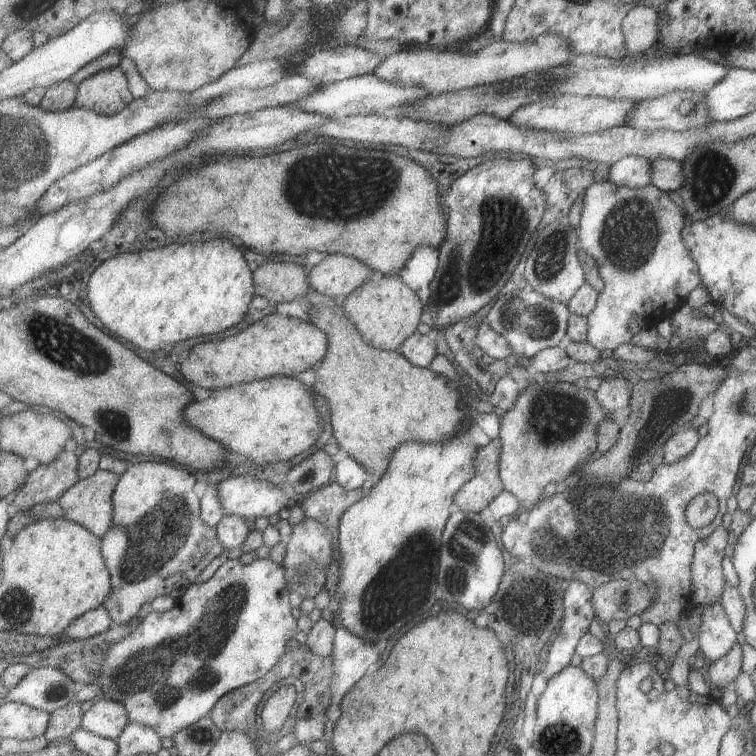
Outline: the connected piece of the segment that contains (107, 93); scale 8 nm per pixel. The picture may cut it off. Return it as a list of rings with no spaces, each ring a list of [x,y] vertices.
[[[119,66],[90,76],[78,84],[77,107],[104,115],[121,112],[133,102],[127,73]]]

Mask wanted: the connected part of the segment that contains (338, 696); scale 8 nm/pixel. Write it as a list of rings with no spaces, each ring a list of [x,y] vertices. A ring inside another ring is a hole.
[[[339,628],[335,637],[335,650],[332,654],[334,673],[332,676],[331,710],[340,707],[344,696],[369,672],[373,664],[381,658],[375,643],[364,641],[361,636],[347,628]]]

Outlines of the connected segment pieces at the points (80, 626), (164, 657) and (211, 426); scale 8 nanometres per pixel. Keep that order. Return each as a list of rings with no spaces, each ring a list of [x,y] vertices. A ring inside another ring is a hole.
[[[105,605],[86,612],[66,628],[67,639],[88,639],[105,632],[114,625],[110,612]]]
[[[267,557],[266,559],[257,559],[250,564],[243,564],[239,559],[229,559],[225,561],[214,573],[214,575],[202,582],[193,583],[183,593],[178,605],[167,612],[151,611],[143,618],[139,626],[126,636],[119,643],[114,644],[107,653],[102,668],[102,675],[96,684],[102,688],[102,694],[107,699],[115,699],[122,702],[130,715],[130,720],[139,724],[144,724],[155,729],[162,738],[173,738],[178,732],[185,730],[195,724],[203,717],[209,716],[213,712],[216,704],[229,692],[238,688],[247,686],[249,683],[262,679],[271,669],[279,664],[282,656],[286,654],[287,643],[293,639],[295,632],[300,630],[298,618],[293,616],[293,606],[291,606],[292,590],[286,577],[286,568],[284,565],[275,562]]]
[[[269,377],[250,383],[215,389],[204,401],[191,402],[185,410],[186,421],[203,434],[219,441],[230,451],[251,460],[255,467],[288,461],[313,446],[323,434],[323,426],[309,387],[294,377]]]

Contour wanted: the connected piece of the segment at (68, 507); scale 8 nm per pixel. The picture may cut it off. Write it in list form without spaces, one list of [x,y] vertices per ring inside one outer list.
[[[101,468],[93,476],[81,479],[59,500],[66,517],[103,538],[114,523],[114,492],[119,481],[116,472]]]

